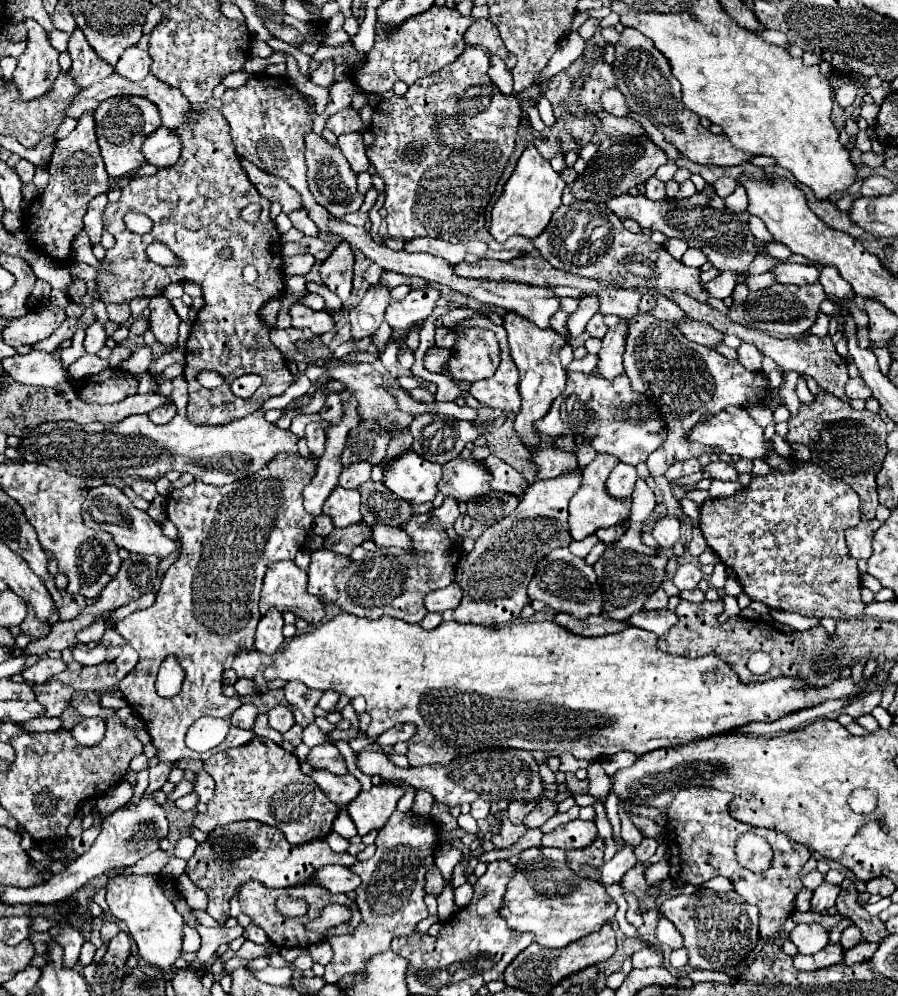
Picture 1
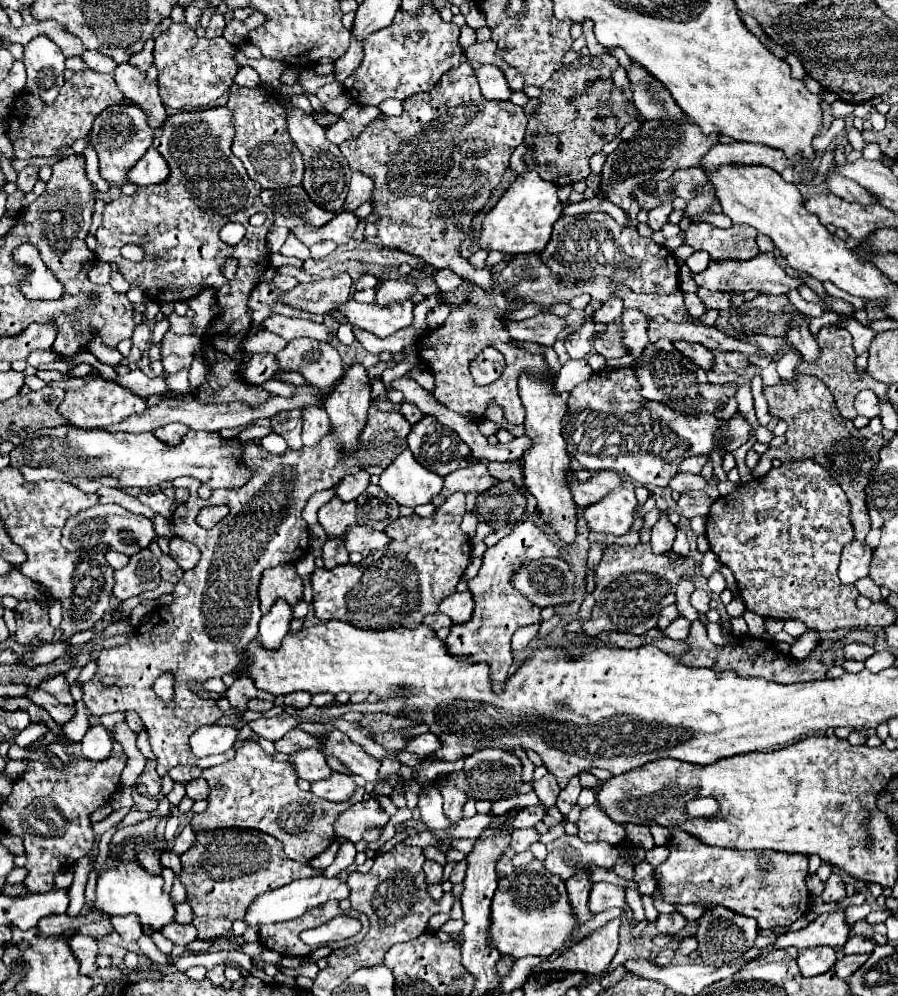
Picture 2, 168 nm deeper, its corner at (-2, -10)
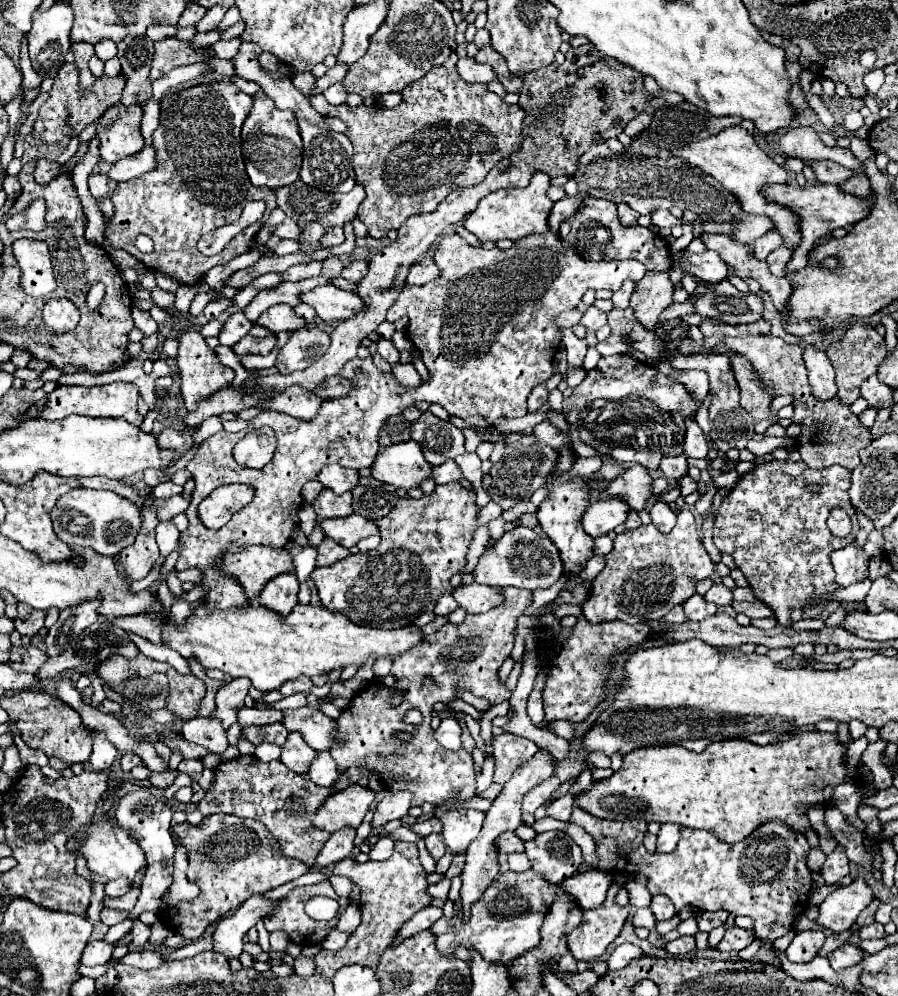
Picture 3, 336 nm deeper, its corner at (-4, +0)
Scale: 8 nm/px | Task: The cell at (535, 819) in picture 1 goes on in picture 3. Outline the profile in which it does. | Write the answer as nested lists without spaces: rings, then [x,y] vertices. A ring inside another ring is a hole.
[[[504,832],[496,838],[496,850],[500,854],[512,854],[512,852],[524,852],[522,840],[514,832]]]

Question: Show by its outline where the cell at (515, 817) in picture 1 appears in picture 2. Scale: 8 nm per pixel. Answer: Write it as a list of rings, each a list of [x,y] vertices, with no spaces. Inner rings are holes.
[[[544,806],[524,808],[524,810],[520,810],[520,812],[510,820],[510,826],[512,826],[512,828],[530,828],[530,826],[536,826],[536,824],[542,820],[544,812],[546,812]]]

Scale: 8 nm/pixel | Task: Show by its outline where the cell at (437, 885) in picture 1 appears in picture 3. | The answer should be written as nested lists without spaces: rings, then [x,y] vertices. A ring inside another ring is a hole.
[[[430,834],[426,838],[426,848],[430,850],[430,854],[434,856],[434,860],[440,860],[444,854],[446,854],[446,844],[442,840],[440,834]]]

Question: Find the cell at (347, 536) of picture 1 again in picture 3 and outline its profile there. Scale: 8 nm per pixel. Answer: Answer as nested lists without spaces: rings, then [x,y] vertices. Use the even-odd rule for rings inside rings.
[[[324,538],[324,540],[322,540],[322,544],[318,546],[316,566],[318,566],[318,568],[320,568],[320,566],[330,566],[330,564],[334,564],[334,562],[338,562],[338,560],[346,558],[348,554],[350,554],[350,552],[348,552],[348,548],[344,548],[344,546],[336,544],[334,540]]]

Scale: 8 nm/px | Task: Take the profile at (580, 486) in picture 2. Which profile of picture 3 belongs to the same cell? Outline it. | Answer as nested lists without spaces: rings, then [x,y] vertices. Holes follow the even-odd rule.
[[[630,464],[624,472],[624,476],[618,476],[608,484],[608,494],[618,496],[624,494],[626,502],[632,510],[642,512],[646,508],[646,502],[654,496],[652,492],[654,478],[648,474],[648,470],[640,464]]]

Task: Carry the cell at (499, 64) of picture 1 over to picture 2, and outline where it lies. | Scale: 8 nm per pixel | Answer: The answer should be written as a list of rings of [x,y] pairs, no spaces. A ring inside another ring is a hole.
[[[480,66],[476,70],[480,90],[484,98],[488,100],[508,100],[512,96],[512,90],[508,88],[508,82],[504,74],[498,70],[498,66]]]

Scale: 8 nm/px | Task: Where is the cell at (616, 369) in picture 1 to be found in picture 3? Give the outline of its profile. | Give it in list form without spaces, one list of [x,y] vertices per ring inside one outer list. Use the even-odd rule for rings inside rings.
[[[646,272],[646,276],[636,282],[636,290],[630,300],[630,308],[636,312],[636,318],[642,326],[648,330],[654,330],[654,324],[658,322],[658,316],[672,304],[672,294],[674,294],[674,282],[670,280],[668,272]]]

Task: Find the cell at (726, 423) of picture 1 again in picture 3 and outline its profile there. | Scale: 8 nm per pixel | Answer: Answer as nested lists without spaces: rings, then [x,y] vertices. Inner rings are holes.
[[[628,354],[602,356],[596,370],[592,370],[582,380],[582,384],[578,384],[574,392],[563,400],[562,408],[566,420],[578,426],[580,440],[596,448],[600,456],[614,456],[618,462],[638,462],[648,470],[656,470],[662,456],[674,454],[674,446],[680,446],[684,440],[686,418],[694,420],[696,410],[696,400],[692,400],[682,384],[672,382],[662,372],[658,372],[658,368],[642,364]]]

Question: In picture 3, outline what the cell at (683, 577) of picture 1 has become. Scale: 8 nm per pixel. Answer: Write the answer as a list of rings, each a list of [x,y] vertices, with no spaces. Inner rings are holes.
[[[714,584],[706,596],[704,596],[708,602],[714,602],[716,606],[728,606],[732,604],[732,590],[726,588],[724,584]]]

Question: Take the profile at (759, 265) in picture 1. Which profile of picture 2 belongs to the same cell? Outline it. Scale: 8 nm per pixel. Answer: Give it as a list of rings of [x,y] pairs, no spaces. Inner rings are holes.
[[[698,288],[698,296],[706,304],[706,308],[718,308],[718,310],[730,310],[732,308],[732,300],[730,300],[732,294]]]

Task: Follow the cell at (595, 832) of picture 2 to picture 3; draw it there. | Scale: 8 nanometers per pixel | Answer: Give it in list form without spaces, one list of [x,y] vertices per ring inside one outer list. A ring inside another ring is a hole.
[[[574,806],[568,822],[584,826],[596,840],[598,862],[592,866],[594,870],[644,874],[650,894],[668,896],[676,906],[676,914],[684,908],[698,908],[700,912],[726,910],[750,916],[754,920],[754,936],[764,942],[754,958],[780,968],[780,960],[772,952],[772,942],[784,936],[792,928],[794,918],[808,908],[808,892],[812,888],[806,866],[810,844],[802,832],[792,832],[784,822],[768,822],[752,834],[752,844],[720,844],[710,832],[684,828],[674,852],[650,854],[643,845],[648,827],[645,820],[600,820]]]

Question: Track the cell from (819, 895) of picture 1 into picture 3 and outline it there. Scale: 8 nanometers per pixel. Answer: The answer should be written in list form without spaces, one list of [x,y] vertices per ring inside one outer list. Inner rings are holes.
[[[838,844],[836,850],[826,856],[826,862],[820,868],[820,874],[826,880],[826,884],[836,884],[842,876],[846,876],[848,874],[848,862],[850,860],[844,852],[844,846]]]

